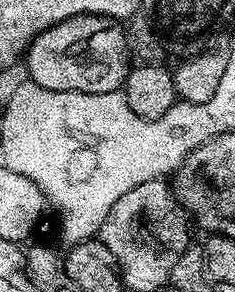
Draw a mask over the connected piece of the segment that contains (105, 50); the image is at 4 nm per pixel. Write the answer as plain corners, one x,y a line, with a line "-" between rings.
72,16
39,33
29,45
29,51
24,53
24,64
29,71
28,79
47,90
107,94
118,91
124,85
126,76
129,75
131,67
129,38
126,29
109,16

